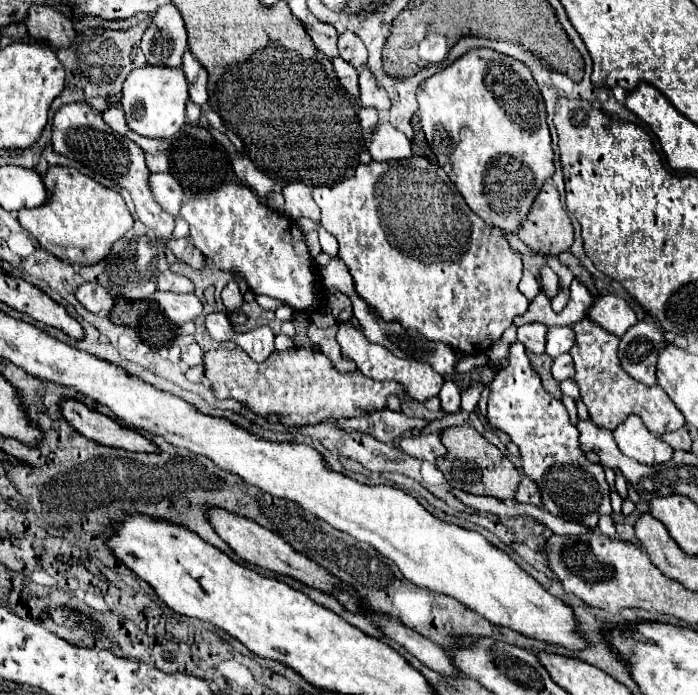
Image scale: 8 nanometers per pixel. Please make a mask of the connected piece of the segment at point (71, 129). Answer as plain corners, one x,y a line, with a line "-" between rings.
84,102
78,104
66,104
54,114
54,126
52,126
52,146
58,154
80,162
94,174
108,178
116,186
130,192
136,214
140,222
156,232
160,238
170,238
174,232
174,218
162,210
162,206
156,202
152,190
150,190
150,176
152,172
146,166
144,152
138,148
132,140
126,136
120,136
118,132
112,132
108,124
102,120
102,112
90,108

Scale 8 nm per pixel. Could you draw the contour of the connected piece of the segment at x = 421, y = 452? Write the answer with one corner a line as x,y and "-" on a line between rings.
420,434
420,436
408,436
402,438
400,448
418,460
426,460
426,462
436,462
438,456
446,454
444,444
440,442
440,434

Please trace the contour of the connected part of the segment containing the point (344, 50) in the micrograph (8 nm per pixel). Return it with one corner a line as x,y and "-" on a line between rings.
344,32
338,38
338,50
340,50
340,58
344,58
346,62
350,62
356,70
362,68
366,64
366,46
364,42
354,34
354,32

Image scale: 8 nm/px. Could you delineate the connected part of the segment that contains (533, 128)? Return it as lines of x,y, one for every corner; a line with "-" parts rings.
474,48
474,50
468,50
466,54
462,54
456,62
452,62
446,70
440,70
436,72
434,76
430,76
426,82
420,84
418,88
418,112
420,112
420,124
422,124
422,130
426,134
426,140
436,156
436,162
440,168
444,168
444,172
454,180
458,192
464,196
466,204
476,212
480,214
480,218
484,218
488,224
494,224
498,226
502,232
516,232
516,228
520,226
520,220
524,220
524,216
528,214
528,208
532,206
538,190
542,188
542,184
546,182
546,178
550,178
554,174
554,164
552,164
552,158
554,158
554,152
552,152
552,140
550,140
550,130
548,130
548,124
546,124
546,108
544,108
544,100
542,100
542,94
532,78
532,72
530,68
524,68
524,64
520,60
514,60
510,56
504,56
496,50
490,50
490,48

